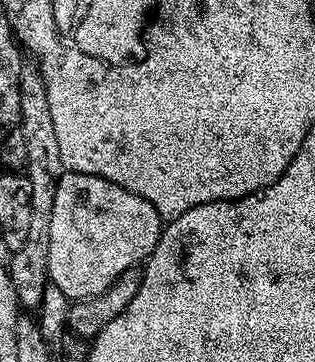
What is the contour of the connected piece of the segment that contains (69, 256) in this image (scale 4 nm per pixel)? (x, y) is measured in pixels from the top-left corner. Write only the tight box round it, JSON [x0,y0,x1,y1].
[48,171,164,302]

